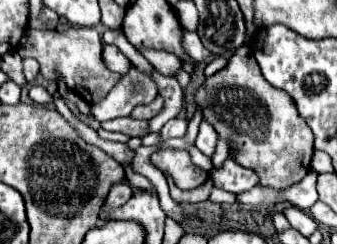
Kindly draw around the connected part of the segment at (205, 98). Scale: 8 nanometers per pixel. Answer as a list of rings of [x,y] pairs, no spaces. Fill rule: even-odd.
[[[247,45],[233,53],[225,69],[207,77],[197,91],[197,105],[203,109],[205,121],[227,139],[237,163],[257,171],[259,187],[283,191],[307,175],[313,155],[313,133],[299,117],[289,95],[261,79],[257,61]]]

